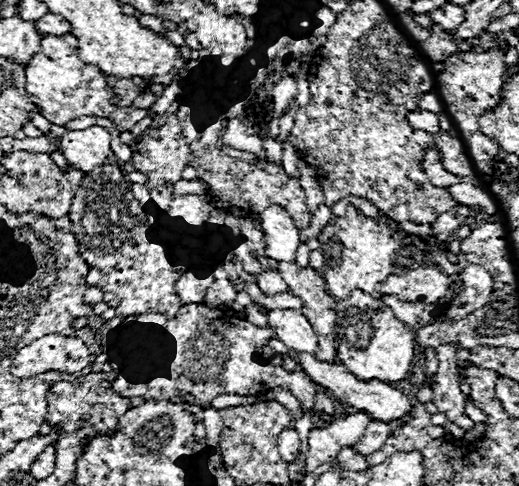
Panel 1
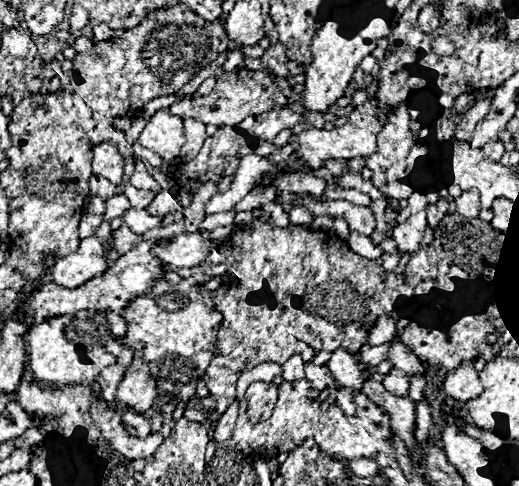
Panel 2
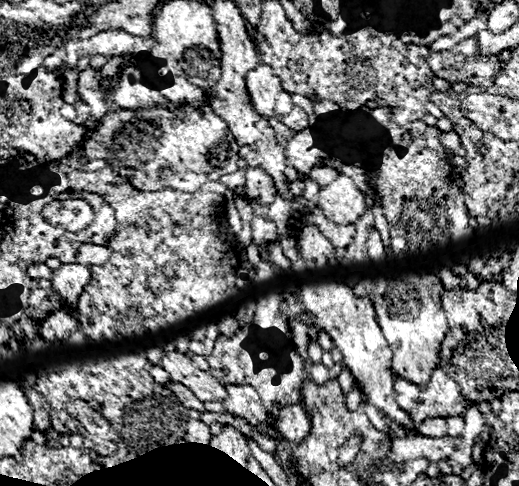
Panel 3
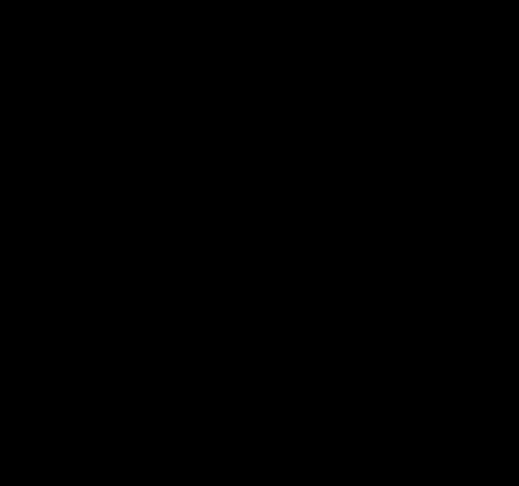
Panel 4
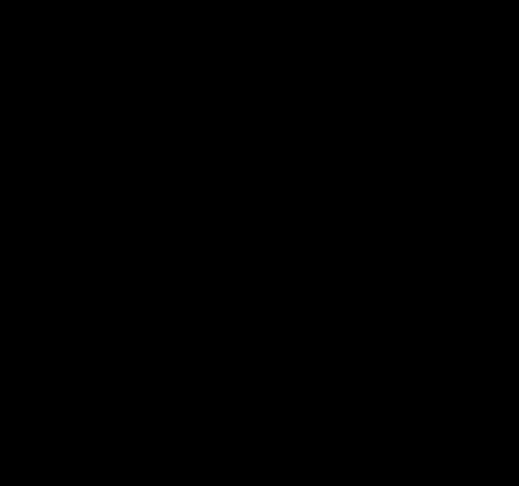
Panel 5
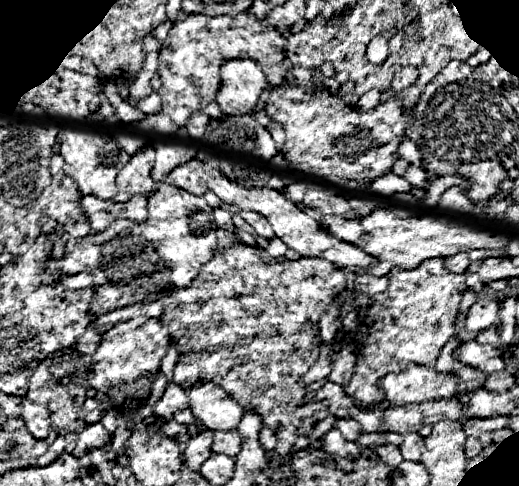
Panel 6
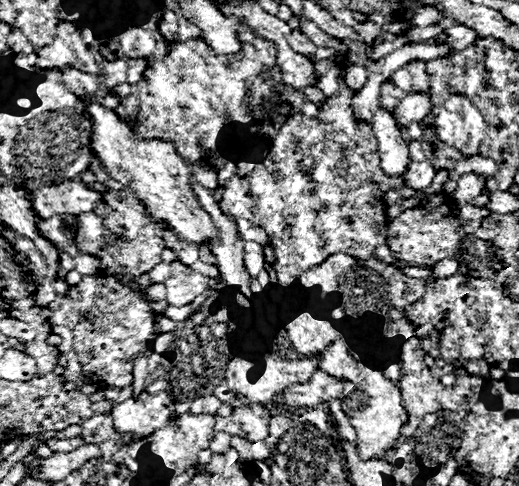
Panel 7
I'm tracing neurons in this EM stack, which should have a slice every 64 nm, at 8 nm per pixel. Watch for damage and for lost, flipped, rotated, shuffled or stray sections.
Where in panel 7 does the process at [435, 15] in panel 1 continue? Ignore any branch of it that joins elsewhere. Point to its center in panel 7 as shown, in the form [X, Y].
[416, 77]

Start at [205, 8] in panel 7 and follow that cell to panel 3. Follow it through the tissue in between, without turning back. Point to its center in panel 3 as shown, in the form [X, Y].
[182, 369]

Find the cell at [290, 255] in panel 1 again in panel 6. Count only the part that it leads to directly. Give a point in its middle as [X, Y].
[257, 222]

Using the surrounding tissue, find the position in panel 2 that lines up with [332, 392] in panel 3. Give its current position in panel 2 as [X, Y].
[385, 66]

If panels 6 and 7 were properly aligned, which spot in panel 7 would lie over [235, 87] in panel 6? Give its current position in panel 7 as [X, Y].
[149, 406]

